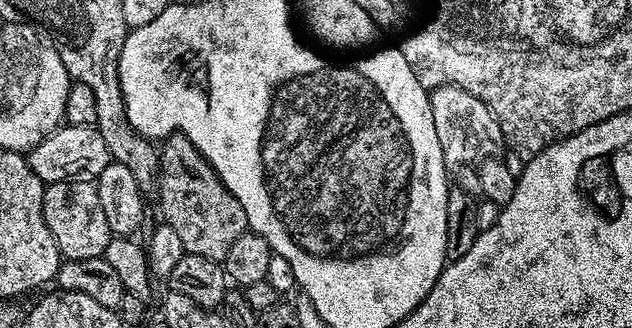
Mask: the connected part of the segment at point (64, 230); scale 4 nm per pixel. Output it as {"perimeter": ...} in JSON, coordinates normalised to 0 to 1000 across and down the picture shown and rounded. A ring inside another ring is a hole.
{"perimeter":[[[104,546],[74,564],[66,604],[66,652],[101,793],[155,787],[165,777],[168,750],[177,735],[174,677],[168,677],[161,613],[144,546]]]}

